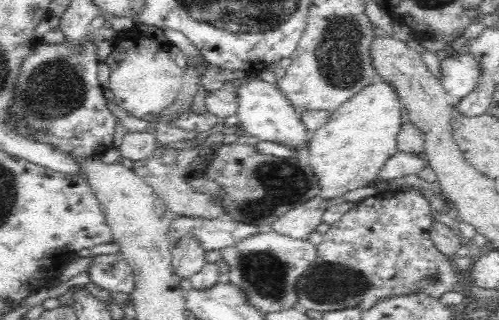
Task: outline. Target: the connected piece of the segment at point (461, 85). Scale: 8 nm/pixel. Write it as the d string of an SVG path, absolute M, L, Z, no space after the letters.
M454 52L439 60L439 80L445 91L455 97L465 97L474 88L478 76L477 66L469 53Z

